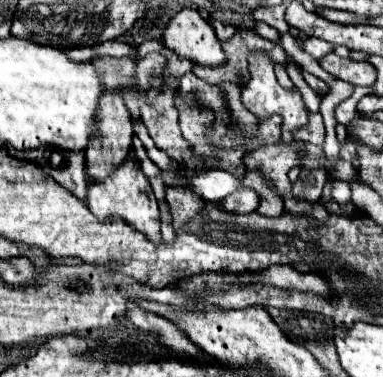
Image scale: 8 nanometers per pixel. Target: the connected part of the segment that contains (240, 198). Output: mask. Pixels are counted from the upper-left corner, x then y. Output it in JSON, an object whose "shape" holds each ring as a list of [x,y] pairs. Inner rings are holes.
{"shape":[[[245,187],[245,189],[239,189],[231,195],[227,195],[223,205],[231,213],[243,213],[245,215],[245,213],[251,213],[259,207],[259,195],[257,195],[257,191]]]}

